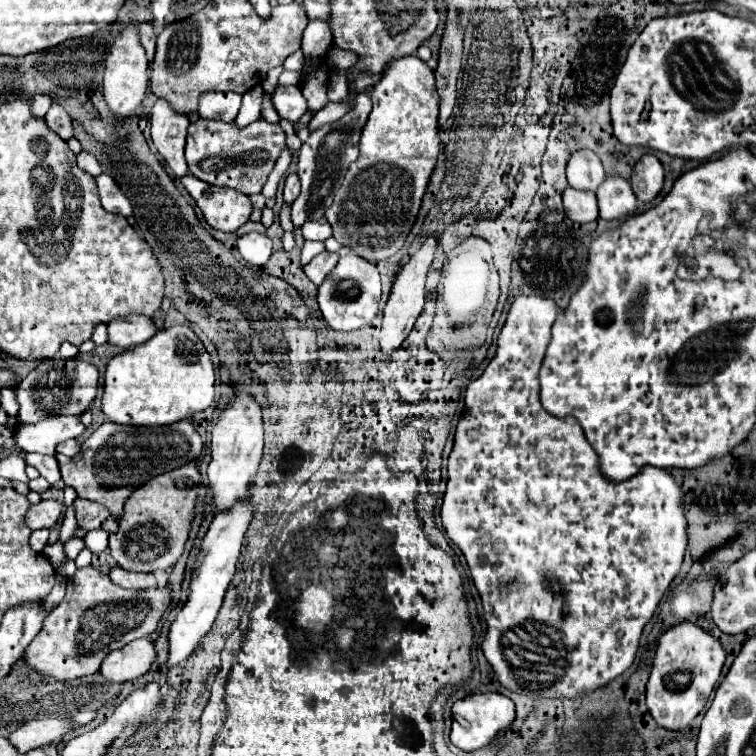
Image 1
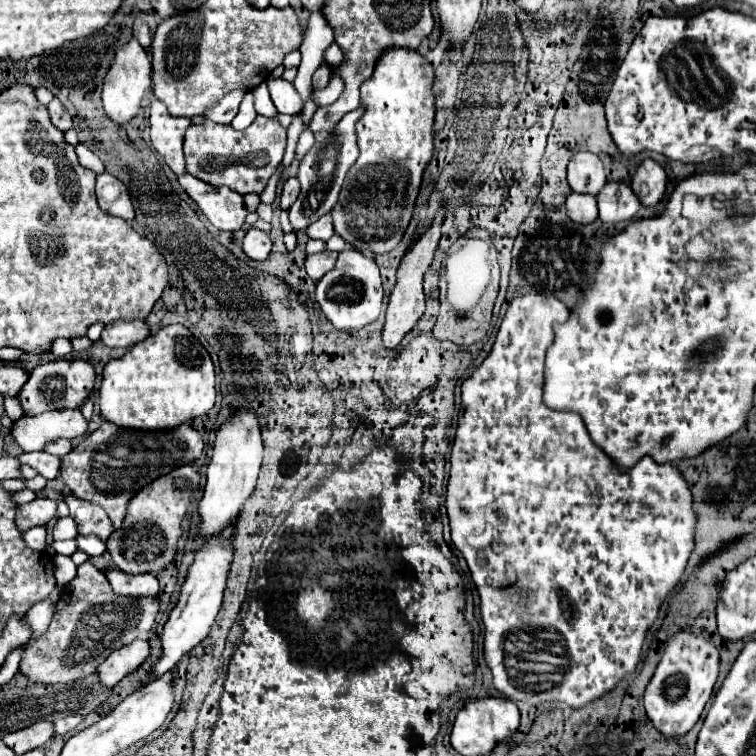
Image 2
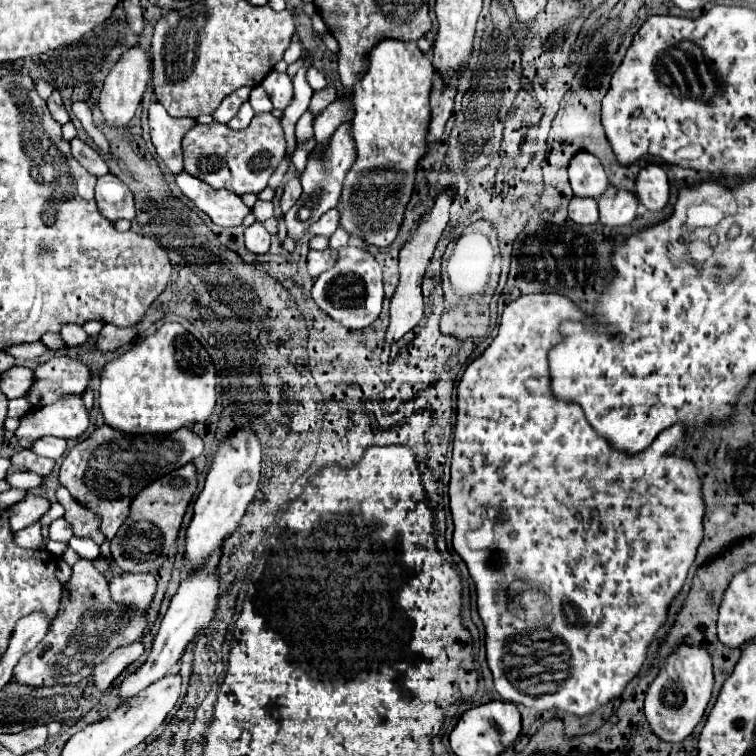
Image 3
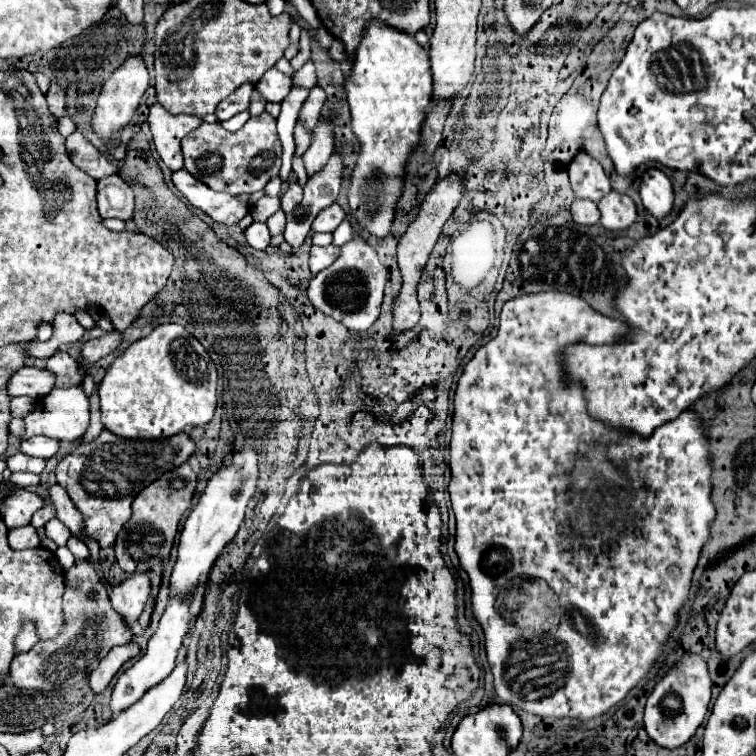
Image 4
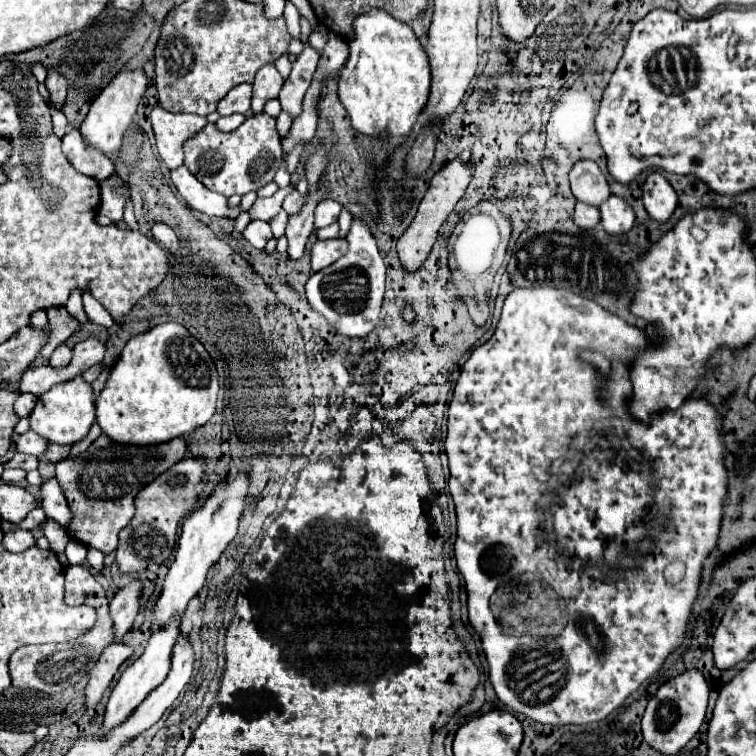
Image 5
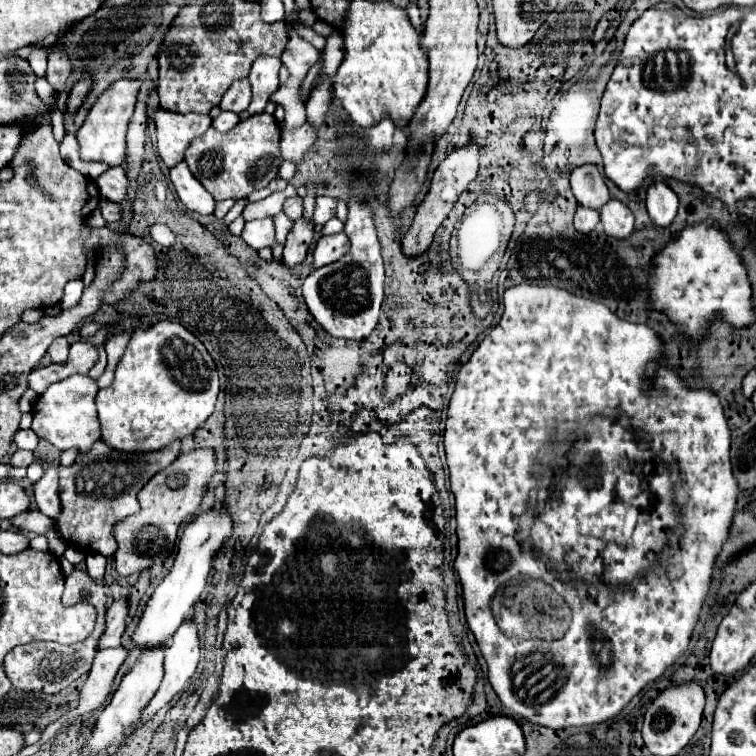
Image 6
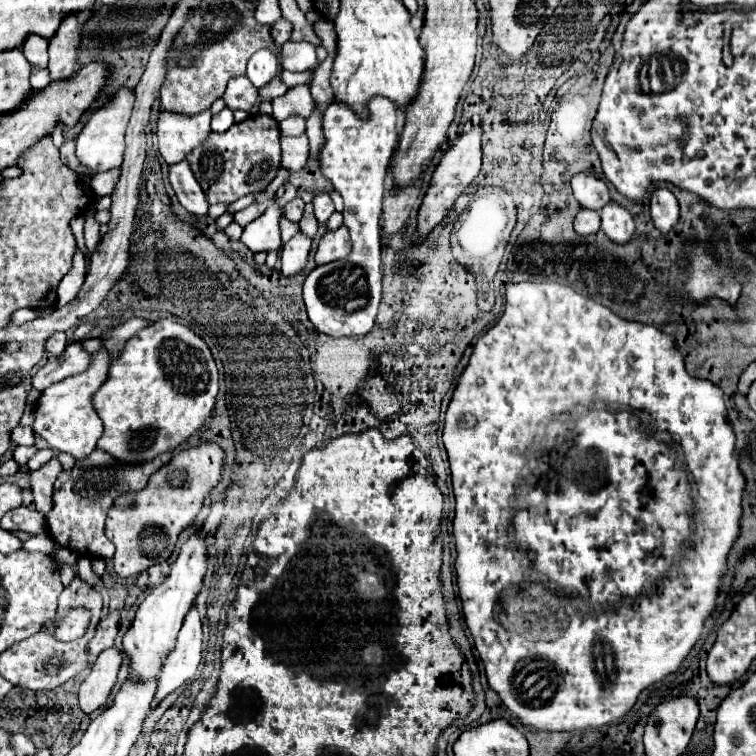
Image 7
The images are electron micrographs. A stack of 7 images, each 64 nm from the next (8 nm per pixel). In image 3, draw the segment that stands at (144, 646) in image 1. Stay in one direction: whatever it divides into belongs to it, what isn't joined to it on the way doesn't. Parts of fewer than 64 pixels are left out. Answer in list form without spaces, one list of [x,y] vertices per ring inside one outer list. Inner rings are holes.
[[[132,642],[128,646],[116,648],[102,664],[96,666],[96,670],[92,674],[94,686],[104,692],[128,664],[132,664],[136,658],[140,658],[142,652],[144,652],[142,642]]]

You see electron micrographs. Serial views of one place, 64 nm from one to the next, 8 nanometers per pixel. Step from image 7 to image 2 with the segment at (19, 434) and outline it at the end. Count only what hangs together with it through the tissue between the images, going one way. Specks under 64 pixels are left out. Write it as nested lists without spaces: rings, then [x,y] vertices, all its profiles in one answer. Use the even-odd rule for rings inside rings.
[[[52,440],[52,444],[44,446],[44,452],[52,454],[52,456],[58,456],[58,458],[66,456],[70,450],[72,450],[72,444],[68,440]]]

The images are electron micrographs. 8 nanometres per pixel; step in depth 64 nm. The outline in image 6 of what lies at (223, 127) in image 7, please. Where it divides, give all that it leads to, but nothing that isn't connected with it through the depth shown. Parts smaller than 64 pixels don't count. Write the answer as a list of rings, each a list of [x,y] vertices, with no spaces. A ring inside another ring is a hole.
[[[220,112],[220,116],[214,118],[212,128],[220,130],[220,132],[228,132],[228,130],[230,130],[232,126],[236,126],[238,122],[240,122],[240,120],[238,120],[236,114],[232,114],[232,112]]]

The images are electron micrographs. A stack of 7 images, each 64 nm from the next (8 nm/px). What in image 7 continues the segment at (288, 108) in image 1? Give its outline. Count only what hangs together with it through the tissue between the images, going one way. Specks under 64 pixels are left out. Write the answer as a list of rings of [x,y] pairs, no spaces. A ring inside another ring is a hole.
[[[264,48],[264,50],[256,52],[256,54],[250,58],[246,76],[250,78],[250,82],[252,82],[256,88],[260,88],[260,86],[264,86],[266,82],[270,82],[270,80],[274,78],[276,68],[278,68],[276,56]]]

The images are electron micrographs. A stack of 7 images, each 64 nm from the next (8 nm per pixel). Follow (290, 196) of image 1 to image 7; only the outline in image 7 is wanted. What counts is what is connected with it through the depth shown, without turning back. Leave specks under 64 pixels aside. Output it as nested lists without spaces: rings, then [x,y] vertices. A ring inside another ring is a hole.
[[[296,196],[292,202],[288,202],[284,206],[284,216],[290,220],[290,222],[300,222],[302,216],[304,216],[304,200],[300,196]]]

